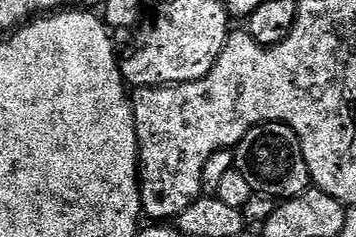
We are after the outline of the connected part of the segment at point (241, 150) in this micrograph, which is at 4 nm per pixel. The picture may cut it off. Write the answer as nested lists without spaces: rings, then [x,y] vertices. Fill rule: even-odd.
[[[263,122],[260,126],[252,126],[246,136],[234,147],[234,169],[249,180],[249,188],[257,194],[268,194],[276,200],[296,198],[312,185],[309,164],[305,164],[305,156],[301,152],[299,137],[280,122]]]

